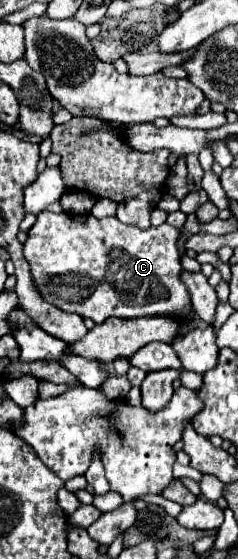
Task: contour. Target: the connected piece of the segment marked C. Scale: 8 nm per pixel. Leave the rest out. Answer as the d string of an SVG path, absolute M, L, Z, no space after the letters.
M39 213L35 225L27 231L27 241L23 245L25 261L29 263L33 283L39 295L67 313L77 313L89 317L95 323L103 323L107 317L145 317L145 315L179 315L185 319L181 335L193 329L195 313L191 311L191 299L187 287L181 283L179 273L179 251L175 241L179 229L163 223L159 227L139 229L133 225L121 223L117 217L97 219L93 215L75 215L75 213Z

